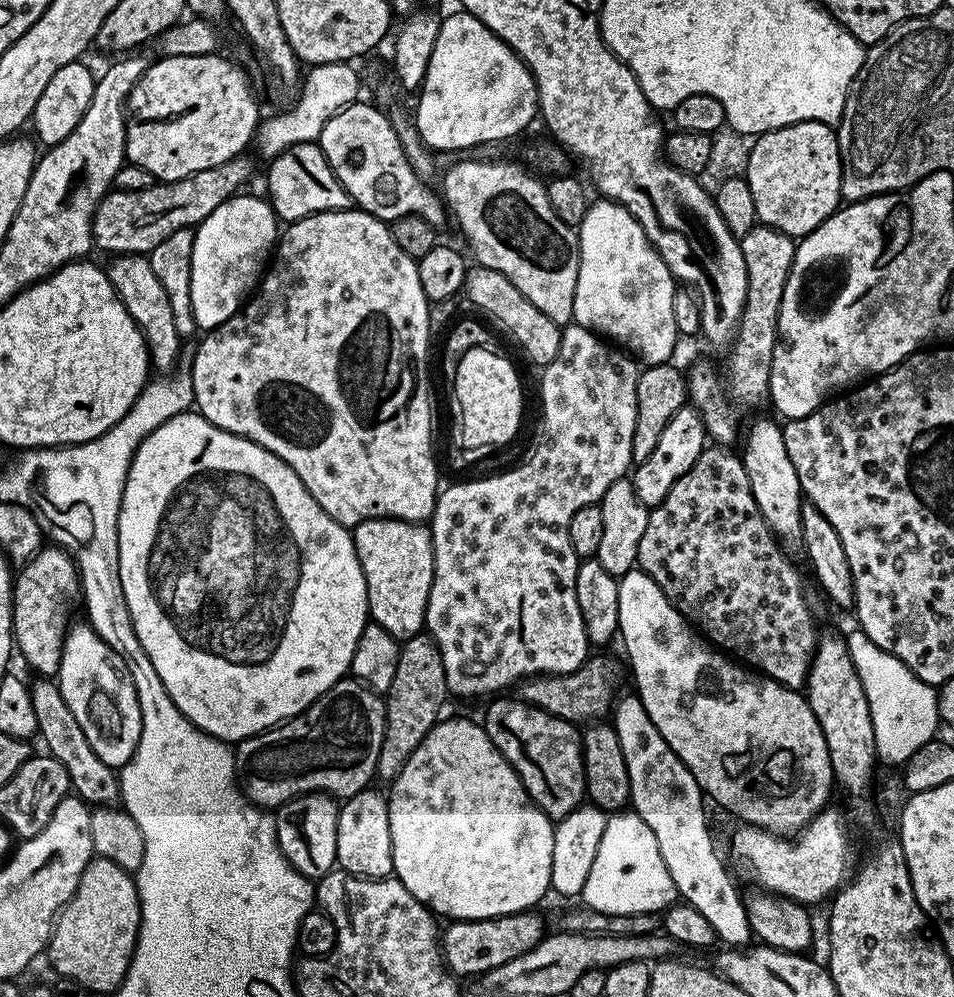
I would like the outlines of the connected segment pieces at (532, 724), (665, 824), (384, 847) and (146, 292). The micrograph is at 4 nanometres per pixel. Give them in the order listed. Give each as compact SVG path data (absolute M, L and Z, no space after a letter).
M504 698L493 699L491 701L493 704L484 712L482 723L486 734L494 742L496 749L504 755L506 762L510 762L510 766L518 774L522 786L528 791L528 797L548 815L549 820L553 822L561 820L566 814L579 808L586 800L584 746L577 725L573 721L563 720L546 710L536 708L533 704L526 704L519 698L500 699Z
M629 694L621 700L619 697L614 704L614 716L615 712L614 727L622 746L622 758L626 758L626 770L630 774L631 811L636 812L650 830L654 830L662 862L666 862L666 870L670 870L677 897L683 903L694 906L698 914L703 914L706 922L714 926L717 937L728 943L725 945L747 945L753 935L744 909L745 897L740 896L736 889L737 881L725 857L716 853L716 844L708 829L708 816L704 813L706 797L694 774L690 774L678 754L670 750L666 738L658 734L658 726L650 722L650 714L646 714L646 706L642 706L639 696Z
M369 786L363 792L347 797L340 804L338 818L338 842L336 843L336 863L343 871L352 876L365 876L368 880L382 880L393 875L392 843L390 842L390 814L385 793L375 792L375 787Z
M120 254L115 257L106 271L114 290L126 306L130 318L142 330L144 341L148 347L148 362L157 373L168 374L181 363L180 344L182 338L174 326L174 314L170 311L170 298L166 298L166 290L162 290L162 282L158 282L158 274L154 274L154 266L150 266L147 255Z

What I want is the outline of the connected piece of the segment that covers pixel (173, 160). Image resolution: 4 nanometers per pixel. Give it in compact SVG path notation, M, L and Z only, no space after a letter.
M220 54L210 56L195 56L194 58L174 58L173 56L164 56L160 61L149 63L148 69L138 78L134 90L128 95L126 105L126 138L124 139L124 155L127 163L142 166L157 181L167 182L170 180L181 180L198 170L210 170L210 166L218 166L227 160L233 160L235 156L241 155L245 151L244 147L253 143L257 125L262 120L260 108L256 105L256 96L252 93L252 88L248 85L248 76L236 64L231 64L228 60L223 60Z

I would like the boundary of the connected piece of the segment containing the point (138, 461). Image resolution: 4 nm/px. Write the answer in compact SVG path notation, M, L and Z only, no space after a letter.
M196 410L170 418L170 422L158 426L138 446L120 503L118 566L122 594L126 598L138 642L142 642L142 650L146 650L150 662L154 662L154 670L158 670L158 678L162 678L162 686L166 686L174 706L182 710L195 728L201 728L206 734L225 742L239 742L291 720L308 709L326 690L345 679L352 666L358 638L362 638L362 630L370 623L366 578L354 550L351 531L330 518L330 514L314 502L302 478L298 478L286 462L253 440L214 426Z

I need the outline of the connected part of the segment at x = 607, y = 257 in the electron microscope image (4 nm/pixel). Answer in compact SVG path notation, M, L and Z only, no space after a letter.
M600 198L597 201L597 204L596 201L589 203L586 218L582 218L578 229L580 265L578 286L574 290L573 321L583 328L589 328L601 338L612 335L611 339L621 349L627 350L645 365L667 364L673 359L672 351L676 348L676 340L678 341L674 322L674 298L678 291L678 281L666 266L659 250L646 238L642 226L632 217L630 210L613 200Z

